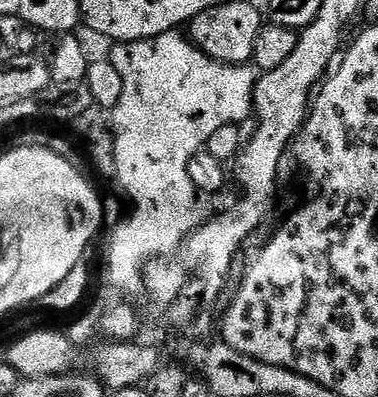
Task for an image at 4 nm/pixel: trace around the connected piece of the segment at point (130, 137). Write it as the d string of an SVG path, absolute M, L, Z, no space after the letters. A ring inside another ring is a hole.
M170 30L156 38L118 43L112 52L110 61L120 72L121 82L124 84L120 102L117 103L113 109L113 117L115 120L115 178L117 182L123 185L124 192L131 197L131 202L135 205L135 211L132 212L131 219L129 219L128 222L121 223L111 234L111 243L107 246L107 270L115 289L129 296L135 296L139 292L141 294L144 291L143 271L147 263L154 258L174 255L179 247L183 245L187 237L189 237L198 226L203 225L203 223L207 221L209 211L207 211L206 204L203 203L203 201L205 201L204 195L193 184L193 180L189 180L189 160L194 154L200 153L200 151L206 147L209 136L213 136L213 132L217 132L217 128L243 124L243 121L245 121L247 117L249 119L252 117L255 104L257 74L256 71L247 64L231 66L227 62L218 62L215 58L207 55L205 51L199 49L186 33L180 32L179 30Z

